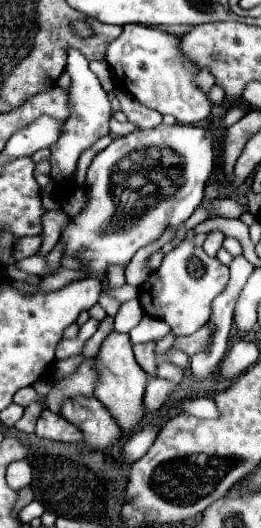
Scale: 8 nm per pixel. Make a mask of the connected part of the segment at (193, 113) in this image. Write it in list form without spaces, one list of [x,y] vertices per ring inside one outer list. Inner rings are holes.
[[[128,24],[122,34],[108,46],[106,62],[116,74],[118,88],[124,88],[146,108],[172,114],[178,124],[202,124],[210,116],[210,102],[202,90],[194,86],[196,66],[192,66],[178,48],[178,38],[158,28]]]

